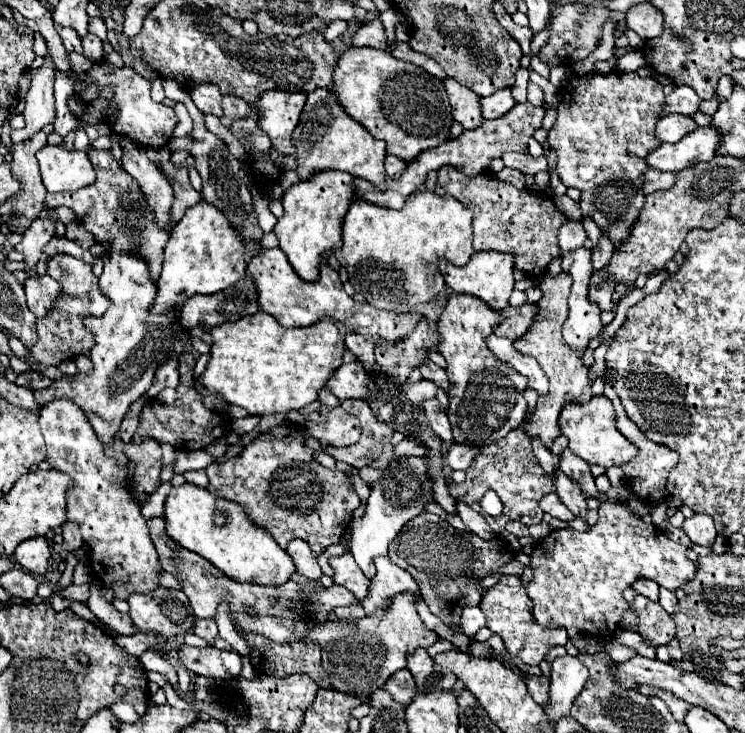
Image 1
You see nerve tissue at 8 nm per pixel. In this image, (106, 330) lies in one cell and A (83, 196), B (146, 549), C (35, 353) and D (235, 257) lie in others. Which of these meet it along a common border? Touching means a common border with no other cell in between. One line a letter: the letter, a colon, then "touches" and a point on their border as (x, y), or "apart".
A: touches (141, 257)
B: touches (81, 411)
C: touches (95, 315)
D: touches (162, 314)

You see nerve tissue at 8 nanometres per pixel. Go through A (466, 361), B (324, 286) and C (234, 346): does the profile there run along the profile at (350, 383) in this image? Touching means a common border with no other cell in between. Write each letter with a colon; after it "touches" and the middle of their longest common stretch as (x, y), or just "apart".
A: apart
B: touches (363, 367)
C: touches (331, 374)

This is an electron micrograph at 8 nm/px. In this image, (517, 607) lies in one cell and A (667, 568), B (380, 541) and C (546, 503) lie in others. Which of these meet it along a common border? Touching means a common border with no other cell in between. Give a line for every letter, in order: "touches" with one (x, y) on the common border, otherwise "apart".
A: touches (537, 622)
B: apart
C: apart

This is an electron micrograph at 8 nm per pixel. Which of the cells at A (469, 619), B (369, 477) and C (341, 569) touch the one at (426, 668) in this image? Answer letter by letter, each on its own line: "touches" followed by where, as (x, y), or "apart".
A: apart
B: apart
C: apart

